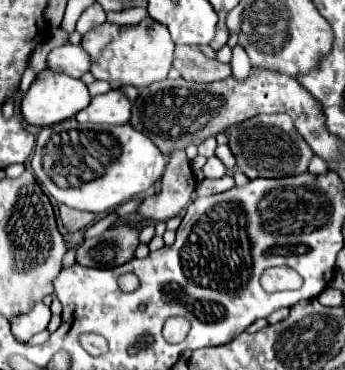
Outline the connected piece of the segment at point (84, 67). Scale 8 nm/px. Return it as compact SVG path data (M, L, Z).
M65 43L65 45L61 45L61 47L57 47L49 53L47 65L53 71L59 71L59 73L65 73L69 77L81 79L81 75L87 73L89 67L91 67L91 57L81 45Z

